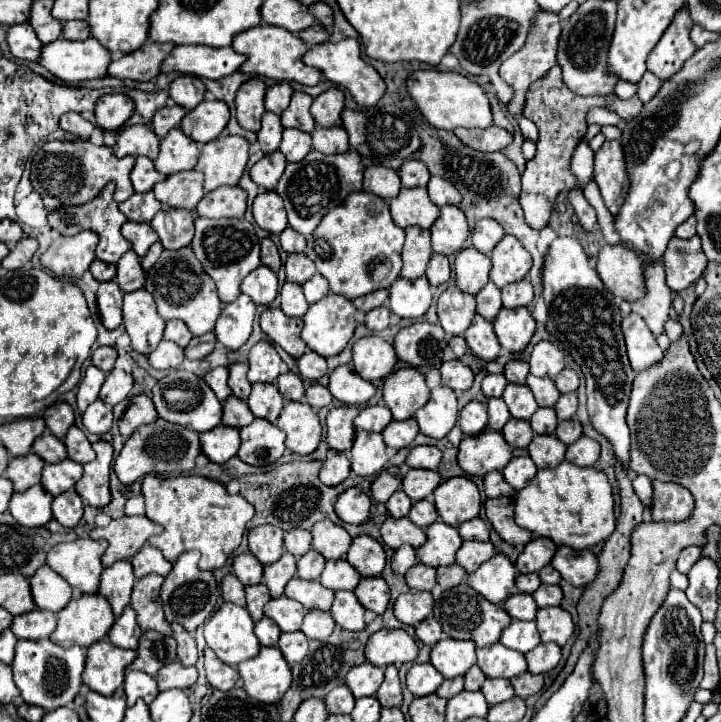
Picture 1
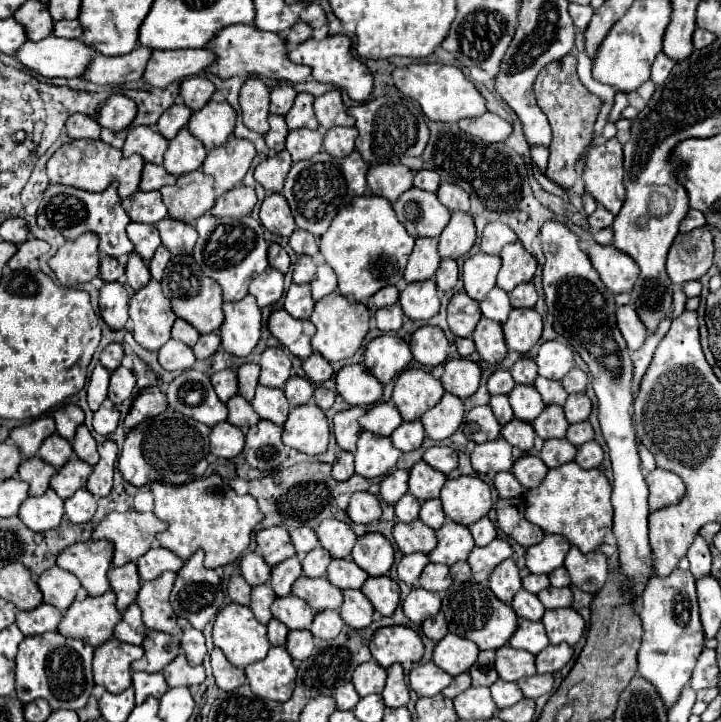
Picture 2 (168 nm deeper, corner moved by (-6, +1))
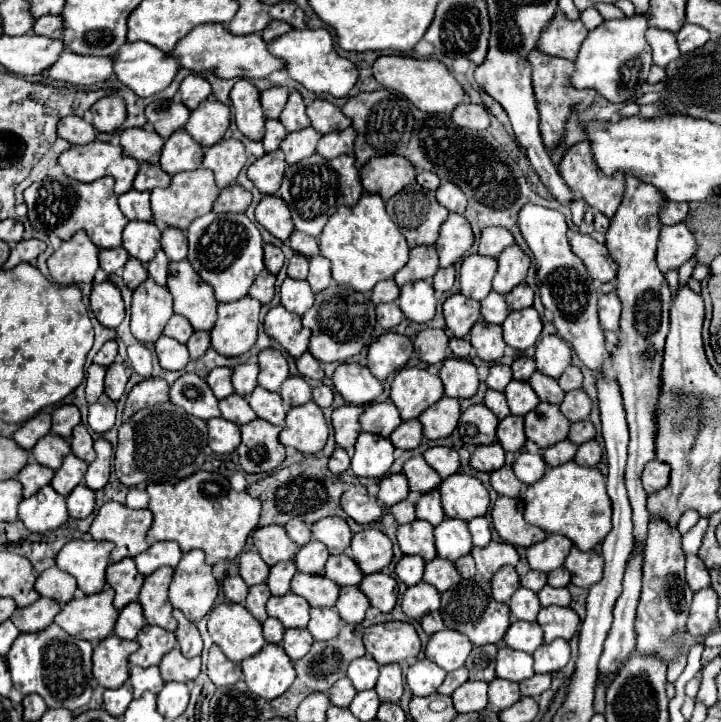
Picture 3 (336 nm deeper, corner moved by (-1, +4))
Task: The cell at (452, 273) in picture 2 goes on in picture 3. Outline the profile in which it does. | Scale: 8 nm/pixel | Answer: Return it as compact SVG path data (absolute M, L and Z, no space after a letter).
M454 266L438 268L438 272L434 274L434 280L432 280L434 290L438 290L438 292L448 292L448 290L452 288L452 284L454 284L454 278L456 278Z

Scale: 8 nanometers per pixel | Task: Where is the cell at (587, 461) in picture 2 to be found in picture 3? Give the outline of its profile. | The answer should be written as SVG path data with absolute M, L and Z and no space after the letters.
M588 440L578 446L574 462L580 466L596 466L600 462L600 458L602 458L602 448L598 446L596 440Z

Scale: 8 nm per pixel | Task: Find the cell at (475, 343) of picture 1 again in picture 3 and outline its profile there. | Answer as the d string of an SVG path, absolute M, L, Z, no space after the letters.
M478 320L470 330L470 342L478 352L478 358L484 362L496 362L504 354L504 338L502 328L496 324L488 324L486 320Z

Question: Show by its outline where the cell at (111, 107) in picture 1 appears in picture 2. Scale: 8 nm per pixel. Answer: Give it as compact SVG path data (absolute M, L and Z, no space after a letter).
M111 95L99 109L97 121L115 133L125 131L137 115L137 105L125 95Z

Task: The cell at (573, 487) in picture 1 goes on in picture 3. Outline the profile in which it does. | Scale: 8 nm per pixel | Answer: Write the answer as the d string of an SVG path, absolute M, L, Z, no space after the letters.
M566 462L556 468L548 468L546 474L528 486L524 494L524 520L534 524L546 534L562 534L574 542L580 550L592 550L610 532L612 506L606 494L606 480L598 468L578 466Z

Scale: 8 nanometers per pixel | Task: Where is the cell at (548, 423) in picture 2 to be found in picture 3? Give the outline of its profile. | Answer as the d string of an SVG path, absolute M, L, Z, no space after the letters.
M540 402L532 412L524 416L526 436L534 440L540 448L548 448L568 436L570 420L560 412L560 406L550 402Z

